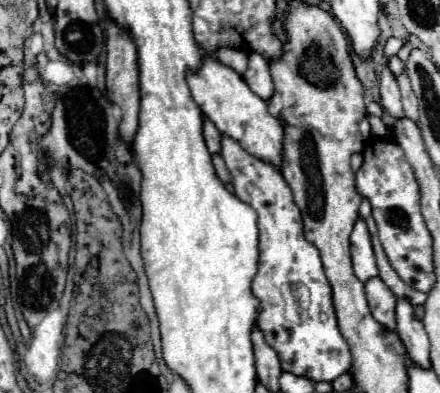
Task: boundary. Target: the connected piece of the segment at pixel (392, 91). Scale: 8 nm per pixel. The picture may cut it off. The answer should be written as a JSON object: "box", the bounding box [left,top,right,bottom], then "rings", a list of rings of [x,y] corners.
{"box":[380,68,404,120],"rings":[[[386,68],[386,70],[382,72],[380,98],[382,98],[382,108],[384,108],[394,120],[404,118],[404,108],[402,108],[402,100],[400,100],[400,88],[398,88],[396,78],[392,76],[390,68]]]}

